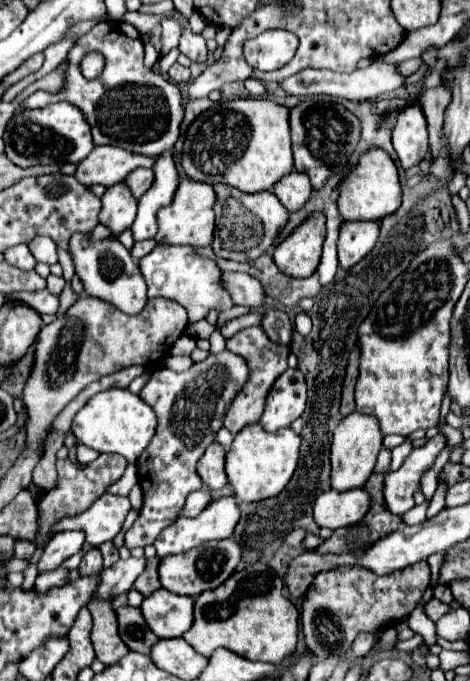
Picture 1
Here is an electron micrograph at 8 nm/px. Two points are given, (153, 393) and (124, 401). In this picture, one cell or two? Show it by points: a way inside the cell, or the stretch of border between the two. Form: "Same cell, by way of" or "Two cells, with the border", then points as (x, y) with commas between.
Two cells, with the border (136, 463), (139, 456), (142, 456), (143, 452), (149, 447), (158, 426), (155, 411), (146, 402), (143, 402), (139, 395)

